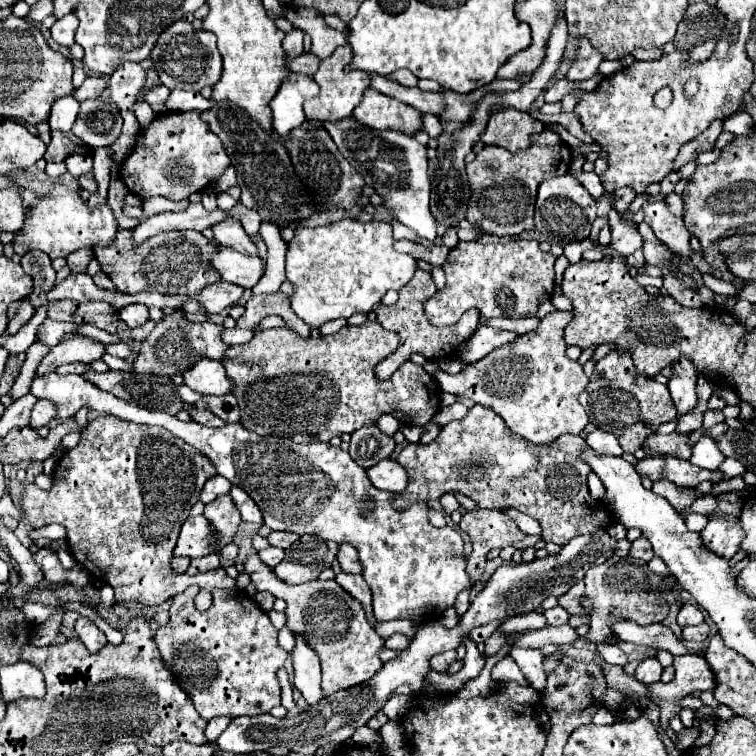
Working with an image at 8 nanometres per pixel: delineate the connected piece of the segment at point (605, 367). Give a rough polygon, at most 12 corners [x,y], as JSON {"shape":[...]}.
{"shape":[[628,352],[598,360],[578,398],[596,428],[636,452],[676,418],[664,384]]}

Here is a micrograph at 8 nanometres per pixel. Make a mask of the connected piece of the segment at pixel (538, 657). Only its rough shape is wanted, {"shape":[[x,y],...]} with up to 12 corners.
{"shape":[[514,648],[512,658],[528,684],[542,692],[542,652]]}

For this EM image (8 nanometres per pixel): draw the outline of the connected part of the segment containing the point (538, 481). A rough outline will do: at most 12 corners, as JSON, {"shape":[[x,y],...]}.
{"shape":[[476,404],[398,464],[406,510],[460,492],[568,544],[614,518],[582,436],[532,444]]}

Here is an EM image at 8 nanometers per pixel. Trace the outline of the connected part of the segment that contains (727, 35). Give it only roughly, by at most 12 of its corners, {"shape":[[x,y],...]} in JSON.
{"shape":[[706,2],[688,4],[674,36],[692,62],[736,40],[726,16]]}

